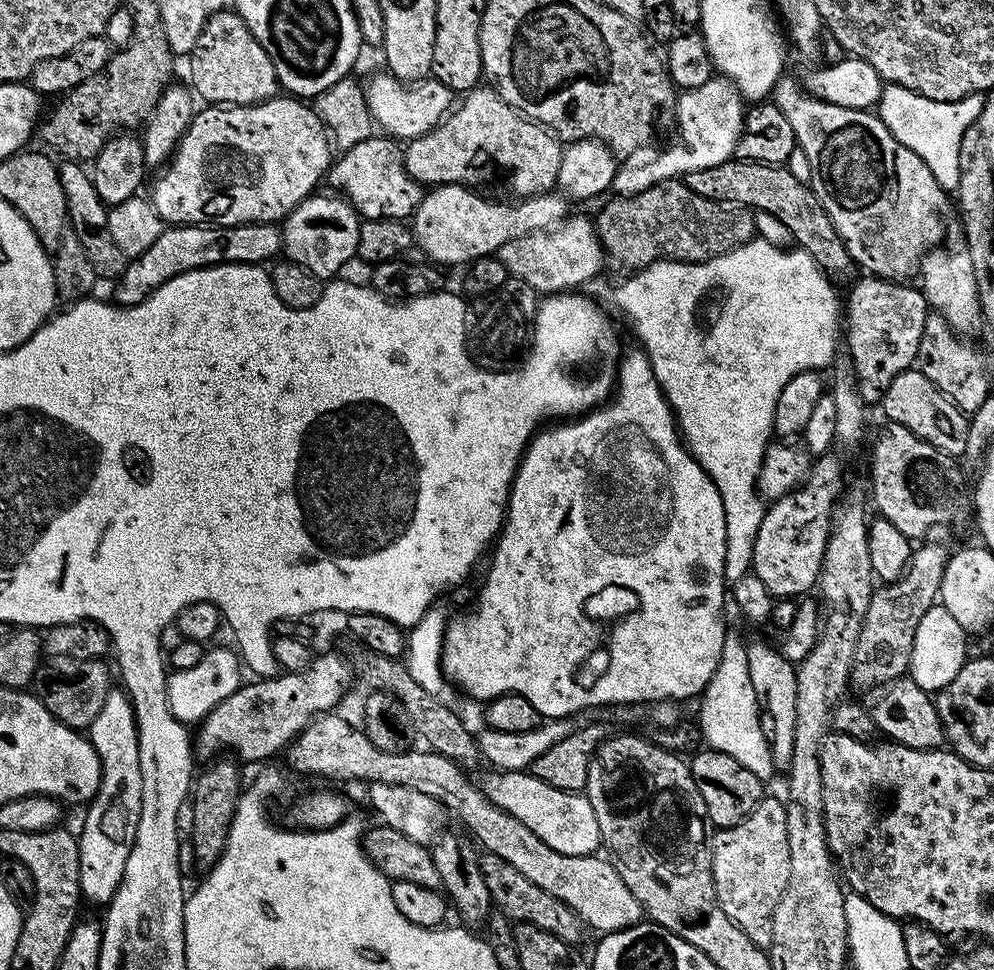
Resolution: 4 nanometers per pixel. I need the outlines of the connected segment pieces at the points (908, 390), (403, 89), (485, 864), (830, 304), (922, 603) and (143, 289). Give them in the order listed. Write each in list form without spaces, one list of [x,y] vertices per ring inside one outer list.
[[[915,370],[898,374],[898,378],[890,382],[890,390],[886,390],[882,407],[891,423],[906,426],[910,434],[930,442],[930,446],[942,450],[947,456],[963,457],[969,417],[958,410],[958,406],[954,406],[954,402],[950,402],[950,398],[946,398],[946,394],[942,394],[942,390],[938,390],[938,386],[926,378],[926,374]]]
[[[381,70],[369,84],[367,82],[366,93],[372,119],[389,137],[400,142],[413,140],[415,136],[421,136],[431,128],[437,128],[442,117],[454,104],[454,94],[441,80],[425,78],[407,84],[384,70]]]
[[[484,852],[479,857],[479,861],[482,878],[486,880],[486,890],[490,890],[493,905],[503,916],[507,916],[516,924],[538,926],[542,930],[554,934],[569,946],[576,946],[576,943],[583,938],[584,932],[586,933],[586,925],[576,917],[574,910],[570,910],[561,900],[554,898],[554,894],[546,894],[546,890],[542,890],[542,886],[534,886],[534,882],[530,882],[530,878],[518,874],[518,870],[514,870],[514,866],[510,866],[510,862],[498,858],[498,854]]]
[[[754,238],[748,244],[727,252],[713,260],[701,264],[684,264],[680,260],[656,260],[650,266],[633,271],[616,288],[616,304],[632,319],[636,332],[640,335],[643,351],[652,364],[656,381],[664,391],[672,412],[676,415],[676,427],[683,439],[688,453],[696,459],[698,466],[710,474],[714,486],[718,486],[718,494],[722,494],[722,510],[726,510],[726,562],[724,563],[724,579],[735,582],[749,575],[754,558],[754,538],[758,538],[758,526],[762,526],[762,518],[766,511],[766,501],[760,495],[760,467],[764,455],[774,436],[774,406],[778,406],[778,394],[794,378],[803,372],[824,370],[836,352],[836,319],[841,319],[842,312],[836,309],[836,292],[831,288],[829,277],[821,272],[819,266],[810,258],[810,254],[799,250],[775,248],[770,242]]]
[[[938,542],[921,543],[912,554],[900,579],[877,587],[867,607],[863,628],[855,644],[850,682],[854,688],[882,688],[905,677],[913,654],[914,634],[923,615],[940,595],[941,582],[950,550]]]
[[[173,224],[165,227],[164,232],[158,234],[158,239],[145,252],[129,259],[126,270],[121,274],[120,279],[115,281],[116,297],[114,297],[114,300],[120,306],[141,304],[142,301],[148,299],[150,294],[154,294],[154,290],[158,290],[158,286],[162,286],[167,280],[178,274],[186,274],[199,268],[213,268],[215,264],[263,265],[264,260],[268,260],[267,262],[275,261],[281,255],[281,252],[280,228],[276,224],[235,224],[234,226]]]

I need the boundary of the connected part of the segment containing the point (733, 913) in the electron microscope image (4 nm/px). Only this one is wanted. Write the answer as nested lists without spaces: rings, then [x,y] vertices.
[[[765,795],[745,820],[719,829],[711,837],[712,877],[720,908],[758,947],[772,947],[774,906],[790,878],[790,842],[786,838],[786,804]]]

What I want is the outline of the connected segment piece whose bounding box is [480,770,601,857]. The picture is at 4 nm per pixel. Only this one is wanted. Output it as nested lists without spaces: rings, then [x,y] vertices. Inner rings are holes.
[[[489,771],[480,789],[484,796],[499,809],[506,810],[512,817],[518,818],[528,830],[533,830],[538,838],[560,854],[575,857],[597,853],[601,847],[601,831],[593,807],[585,795],[560,791],[546,782],[542,782],[532,773]]]

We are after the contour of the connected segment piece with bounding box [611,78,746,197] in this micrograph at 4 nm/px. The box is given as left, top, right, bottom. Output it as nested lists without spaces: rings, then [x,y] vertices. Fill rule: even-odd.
[[[714,78],[706,82],[706,86],[698,86],[698,90],[680,92],[675,108],[676,120],[680,123],[680,140],[684,144],[672,144],[654,153],[649,160],[636,158],[621,163],[612,180],[613,193],[621,197],[633,196],[663,180],[683,178],[687,172],[706,170],[735,157],[740,129],[744,126],[746,104],[731,82]]]

